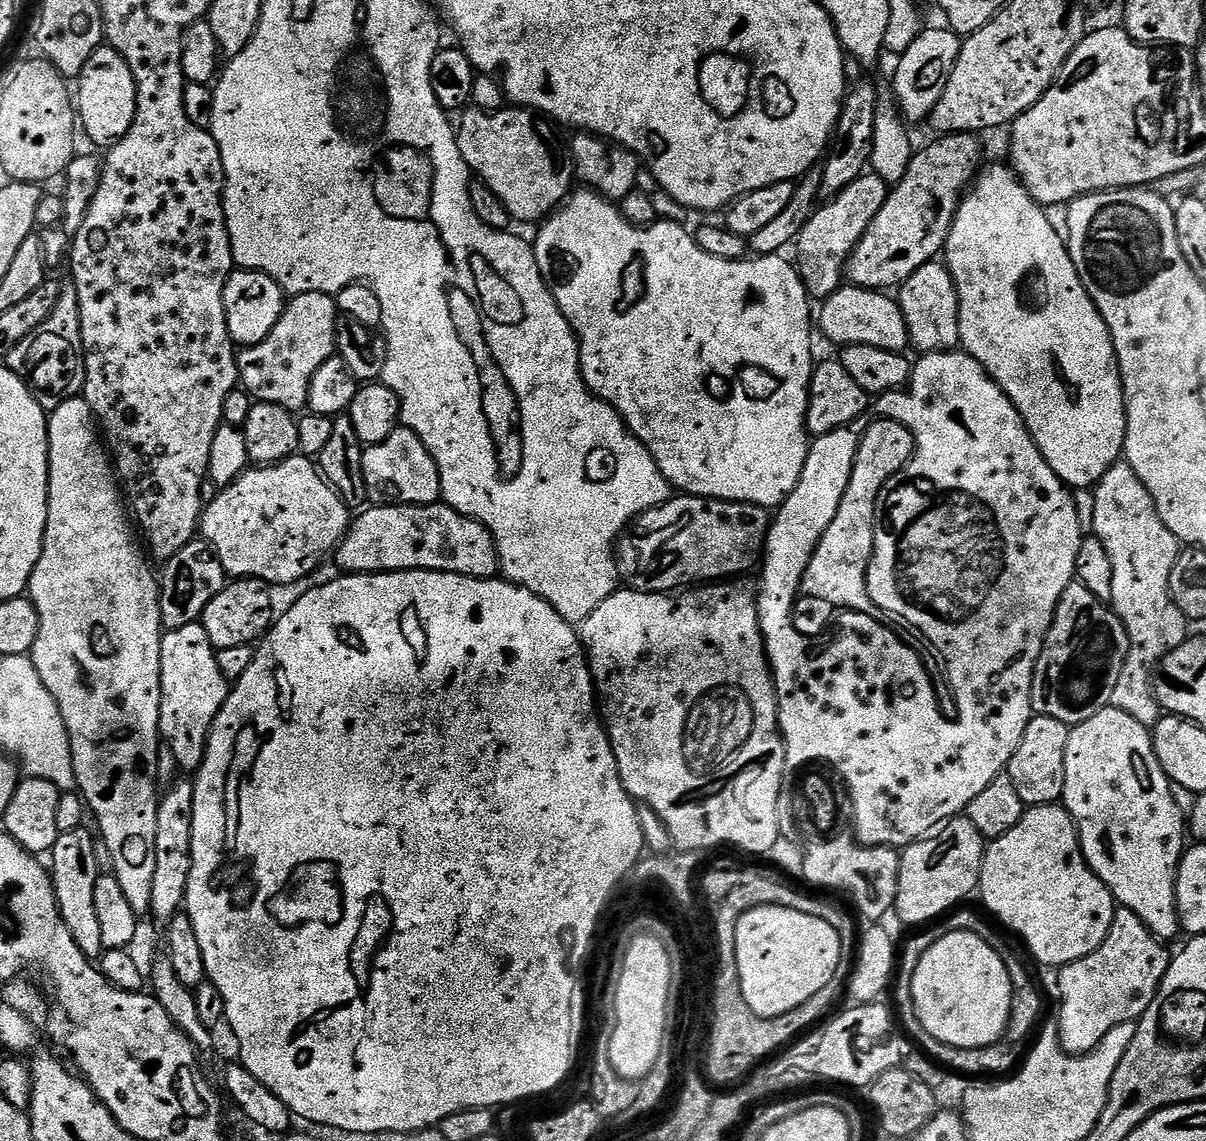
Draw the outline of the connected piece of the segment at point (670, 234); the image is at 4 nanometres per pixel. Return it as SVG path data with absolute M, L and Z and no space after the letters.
M580 190L580 193L578 192L569 195L566 203L557 208L547 220L539 225L540 233L537 234L536 240L534 239L534 247L536 249L538 270L542 270L542 278L548 283L548 289L554 294L554 298L566 318L566 322L570 322L572 331L576 333L580 341L580 373L586 382L586 386L598 399L604 400L628 423L628 429L640 439L646 446L646 450L650 450L654 462L658 462L658 470L662 470L662 474L666 477L668 483L672 485L673 489L690 496L701 496L707 500L729 500L730 502L742 502L743 504L757 504L769 510L779 509L785 498L794 490L794 486L798 486L798 478L804 469L804 463L808 457L810 447L810 437L808 435L808 391L812 385L812 369L814 367L814 359L812 360L814 308L812 312L811 306L808 305L810 303L808 287L800 279L797 265L793 261L791 264L790 261L783 260L785 257L780 254L775 256L756 256L755 258L745 258L743 260L714 258L714 254L706 254L702 250L702 246L698 246L695 235L691 231L687 232L686 229L688 228L684 224L676 224L669 220L661 219L659 222L650 225L649 228L635 228L630 222L626 222L626 218L622 218L619 207L613 201L605 200L604 197L597 196L591 190Z

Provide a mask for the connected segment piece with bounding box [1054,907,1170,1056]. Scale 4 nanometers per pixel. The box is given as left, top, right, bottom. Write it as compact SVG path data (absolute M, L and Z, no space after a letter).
M1117 907L1102 946L1086 954L1086 958L1078 958L1059 969L1060 1017L1055 1017L1054 1023L1060 1032L1060 1045L1069 1056L1084 1056L1093 1052L1102 1042L1102 1038L1106 1038L1106 1034L1114 1030L1114 1026L1122 1026L1122 1022L1136 1024L1146 1014L1150 1002L1154 1002L1158 994L1170 963L1170 952L1164 948L1167 948L1165 941L1158 939L1134 910Z

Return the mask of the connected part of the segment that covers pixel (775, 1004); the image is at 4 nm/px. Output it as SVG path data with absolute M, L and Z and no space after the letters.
M763 904L742 914L736 931L736 969L740 975L740 985L742 986L742 994L746 998L746 1006L750 1006L750 1010L754 1010L754 1014L758 1014L762 1018L778 1018L782 1014L792 1012L798 1006L802 1006L802 1002L814 998L814 994L821 992L831 980L837 979L838 973L836 971L840 968L840 936L836 933L836 927L837 925L833 921L823 920L821 916L806 914L796 906L783 908L782 906Z

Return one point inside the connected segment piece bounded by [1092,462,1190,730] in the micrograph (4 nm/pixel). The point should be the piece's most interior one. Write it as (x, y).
(1143, 549)

